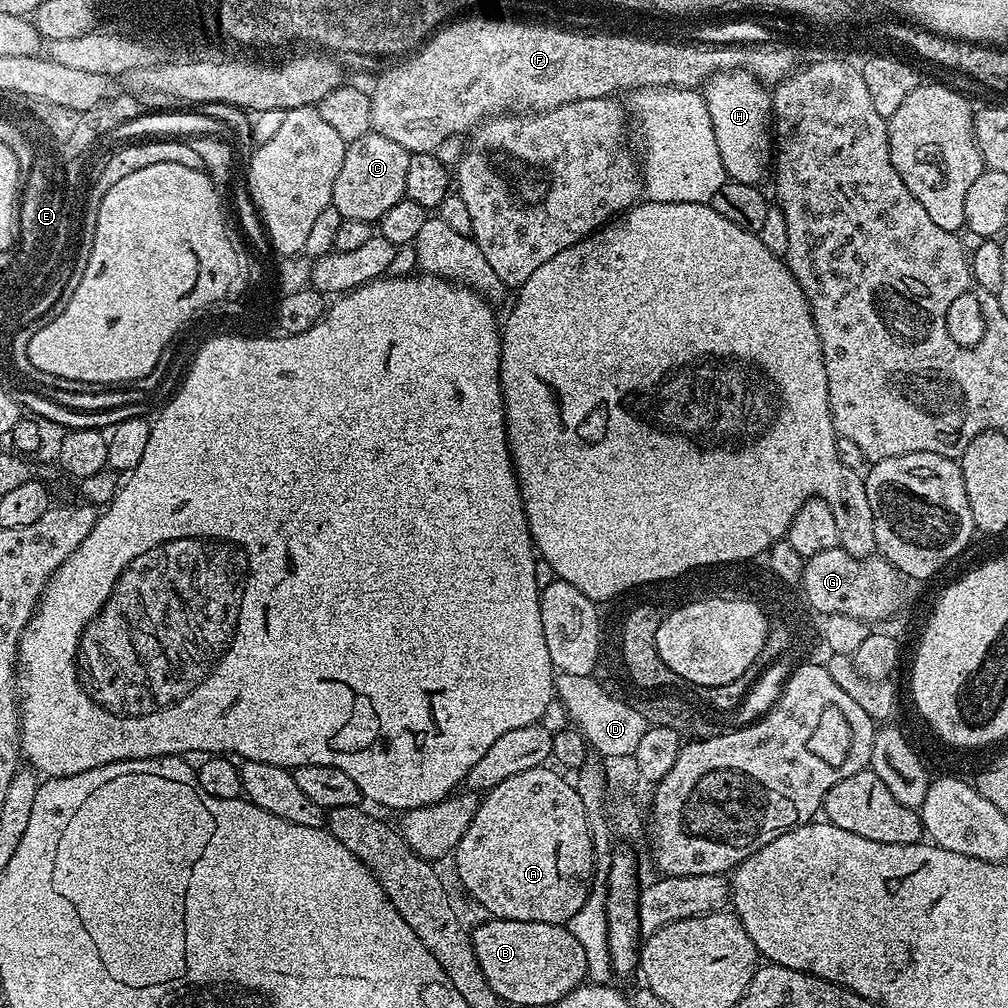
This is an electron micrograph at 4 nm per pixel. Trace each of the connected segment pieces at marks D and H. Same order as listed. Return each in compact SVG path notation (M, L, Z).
M559 672L553 679L553 691L557 701L564 704L569 716L584 735L589 747L601 757L622 758L635 755L638 743L648 727L639 711L627 701L612 695L593 675Z
M718 71L703 85L702 97L710 114L725 177L738 184L763 185L774 163L774 117L769 89L747 71Z

